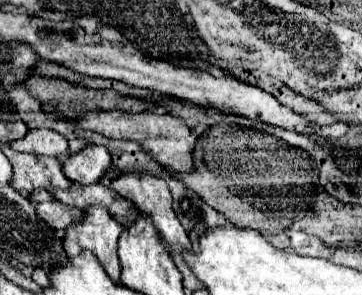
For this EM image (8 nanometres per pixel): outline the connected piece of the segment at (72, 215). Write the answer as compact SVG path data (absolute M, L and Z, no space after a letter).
M32 191L28 195L30 203L34 205L38 217L48 223L52 229L66 229L82 219L82 211L76 207L68 207L54 199L48 191Z

